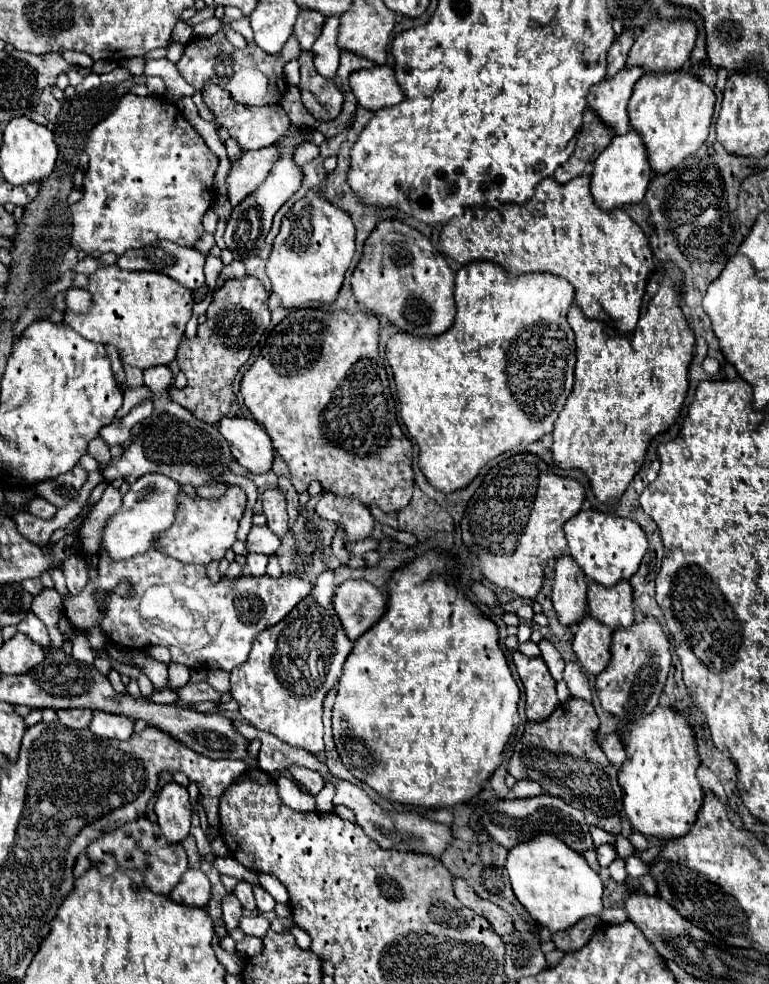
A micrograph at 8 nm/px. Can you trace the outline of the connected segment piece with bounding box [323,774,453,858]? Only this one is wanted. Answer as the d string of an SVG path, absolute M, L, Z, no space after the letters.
M323 774L325 782L331 782L335 786L335 806L341 806L341 798L347 798L347 806L355 812L357 824L363 828L363 832L373 838L381 848L385 850L405 850L405 852L417 852L417 854L429 854L433 858L439 858L453 842L453 830L447 824L429 820L427 816L407 810L407 812L387 812L379 804L375 804L359 786L335 776L335 774Z

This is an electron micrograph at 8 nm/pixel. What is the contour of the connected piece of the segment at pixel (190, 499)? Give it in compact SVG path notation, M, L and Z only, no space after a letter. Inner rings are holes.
M229 484L227 492L221 498L187 496L185 492L181 492L177 496L177 502L179 504L177 504L173 526L157 534L153 548L187 564L209 564L213 560L217 562L223 560L225 552L237 540L235 534L237 534L239 520L243 518L243 512L247 506L247 494L237 484Z

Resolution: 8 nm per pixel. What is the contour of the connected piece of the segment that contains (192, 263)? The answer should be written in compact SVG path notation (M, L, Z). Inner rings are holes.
M169 240L143 246L139 250L127 250L117 258L117 264L127 270L153 270L167 274L191 290L197 290L205 282L205 254Z

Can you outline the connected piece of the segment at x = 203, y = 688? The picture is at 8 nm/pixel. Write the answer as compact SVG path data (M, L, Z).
M189 680L183 688L177 688L175 692L187 704L207 702L207 700L219 700L221 698L221 692L217 692L215 688L211 688L207 682L191 682Z

